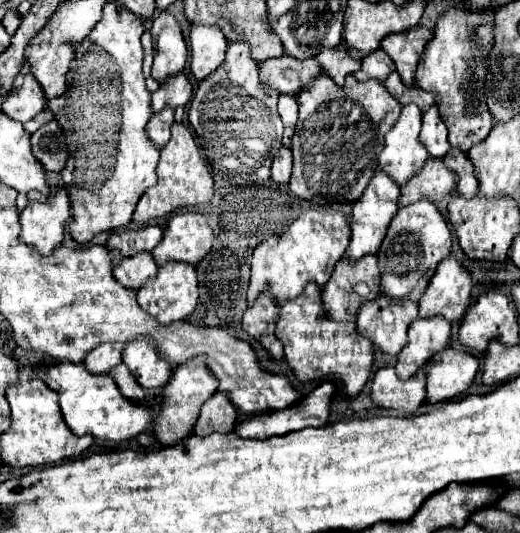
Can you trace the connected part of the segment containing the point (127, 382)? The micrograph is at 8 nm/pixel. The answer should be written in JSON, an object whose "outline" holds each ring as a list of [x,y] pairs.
{"outline":[[[119,364],[115,366],[115,370],[111,370],[111,376],[115,378],[115,382],[119,384],[119,390],[125,394],[125,398],[129,396],[131,400],[139,400],[143,402],[145,400],[145,390],[139,386],[139,382],[133,378],[133,374],[127,370],[125,364]]]}

